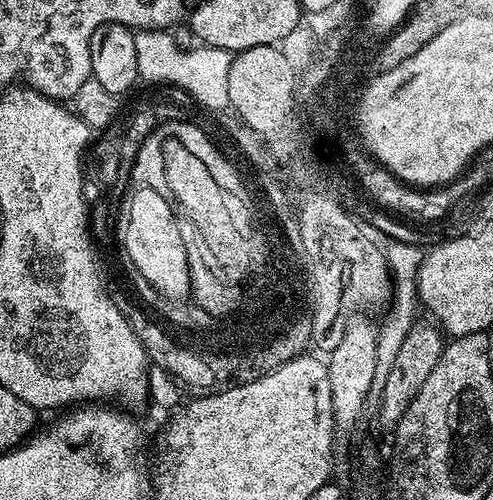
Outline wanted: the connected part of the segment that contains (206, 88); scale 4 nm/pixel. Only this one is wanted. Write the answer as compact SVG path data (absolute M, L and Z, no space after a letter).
M162 29L139 30L135 35L134 49L137 50L140 79L150 81L152 85L171 84L175 88L185 89L197 106L221 109L224 103L224 85L220 83L220 67L229 67L233 56L220 47L196 46L200 47L185 49L169 32Z

